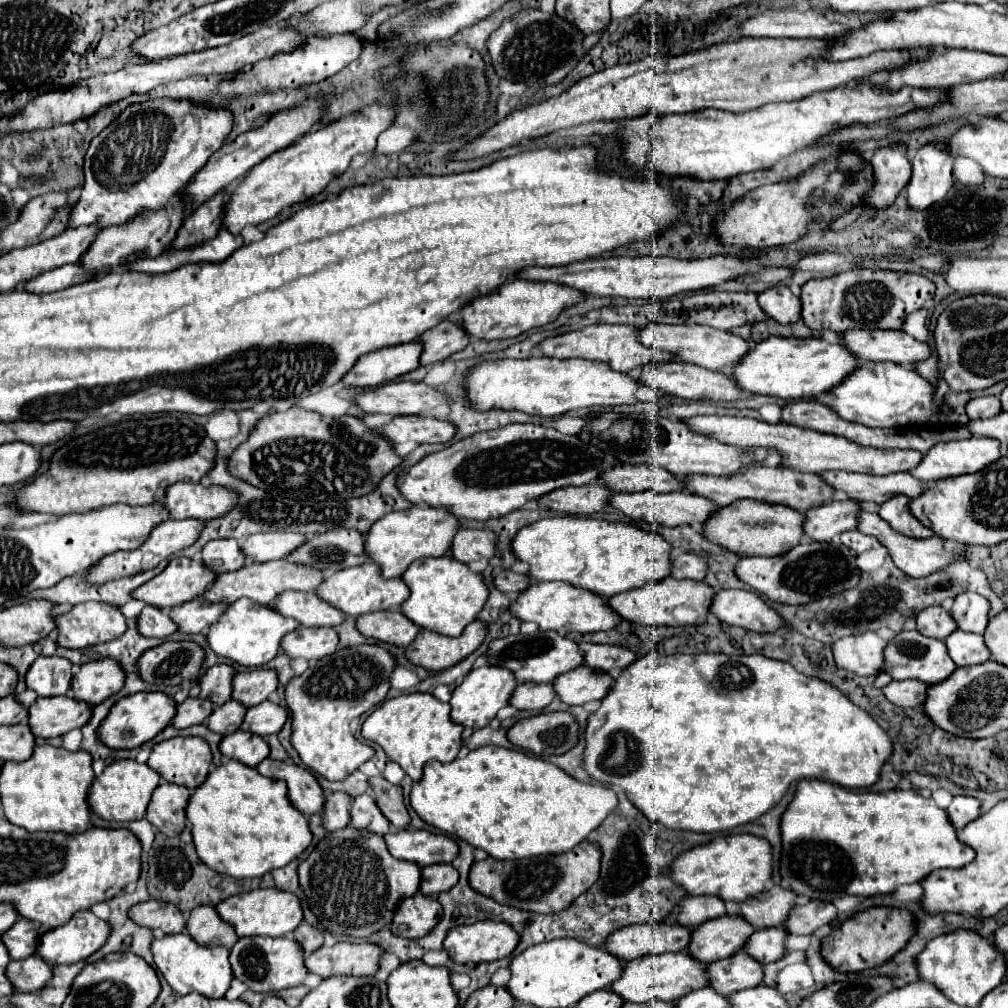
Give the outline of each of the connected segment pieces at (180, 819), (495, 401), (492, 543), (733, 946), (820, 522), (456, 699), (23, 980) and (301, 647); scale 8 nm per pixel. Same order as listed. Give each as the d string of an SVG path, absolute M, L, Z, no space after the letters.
M162 782L148 804L146 818L166 836L178 836L186 828L184 808L188 806L190 790Z
M528 358L528 360L488 360L472 368L464 382L474 408L490 410L520 410L526 414L556 418L578 408L610 408L638 404L636 392L640 382L632 374L614 372L604 362L588 360L558 360L558 358Z
M462 528L454 536L452 556L468 564L474 572L484 570L492 556L496 556L496 536L488 530Z
M726 914L700 924L692 932L688 950L700 962L710 964L736 954L736 950L742 950L748 944L752 932L752 924L744 924L740 916Z
M830 500L806 512L804 532L810 540L828 542L846 530L856 530L856 516L862 510L858 500Z
M482 666L472 670L464 682L460 686L454 688L452 692L452 720L462 724L462 726L474 726L474 728L484 728L486 724L490 724L490 720L496 718L498 710L508 706L512 692L516 688L516 678L512 678L512 672L508 672L508 668L492 668L492 666Z
M28 956L24 960L12 960L6 970L8 978L22 992L38 992L52 980L52 966L44 964L40 956Z
M304 628L286 634L282 638L282 648L292 658L324 658L330 656L338 646L338 634L334 628Z

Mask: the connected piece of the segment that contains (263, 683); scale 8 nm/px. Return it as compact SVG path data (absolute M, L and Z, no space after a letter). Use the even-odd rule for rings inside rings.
M260 668L260 670L248 670L248 672L240 672L234 678L234 692L232 698L242 702L242 704L262 704L264 700L268 700L268 696L272 692L276 692L276 684L278 684L278 676L272 670Z

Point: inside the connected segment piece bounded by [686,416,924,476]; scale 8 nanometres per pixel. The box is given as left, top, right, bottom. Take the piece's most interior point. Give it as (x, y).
(803, 450)

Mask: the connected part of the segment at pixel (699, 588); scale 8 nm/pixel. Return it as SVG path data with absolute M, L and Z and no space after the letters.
M672 576L664 580L650 582L642 588L620 592L612 598L608 598L608 604L628 622L644 624L644 626L692 626L706 622L708 608L714 600L714 590L708 588L704 582L696 580L676 580Z

